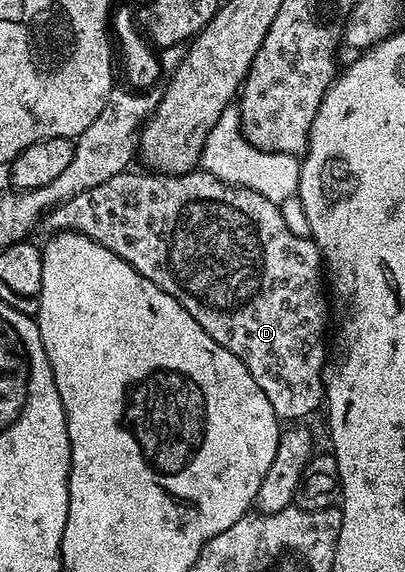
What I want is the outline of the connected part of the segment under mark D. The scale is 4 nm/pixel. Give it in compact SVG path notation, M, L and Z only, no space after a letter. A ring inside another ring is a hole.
M126 170L120 172L115 178L107 178L107 182L99 186L91 186L91 190L83 190L83 194L75 194L70 200L65 200L62 204L56 204L47 213L49 220L49 232L82 232L87 238L99 242L99 246L107 246L123 262L127 262L143 278L155 282L159 290L171 294L219 346L231 350L243 366L247 366L247 374L255 378L255 383L263 394L267 394L267 402L271 402L271 410L275 410L278 421L281 422L301 422L318 407L322 407L325 398L325 362L327 359L327 336L325 340L325 327L331 324L331 304L327 299L327 288L323 283L323 261L321 252L317 248L317 243L310 237L296 237L287 230L287 225L283 222L283 215L280 214L278 205L272 204L263 194L259 194L250 188L238 188L236 184L223 182L215 174L204 170L194 170L182 172L180 176L168 174L150 174L148 171L133 172Z

